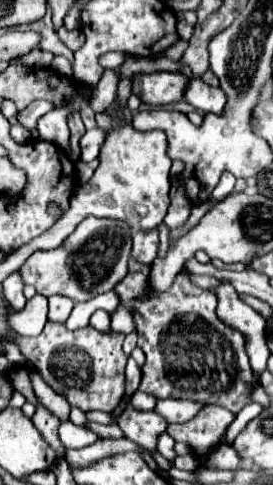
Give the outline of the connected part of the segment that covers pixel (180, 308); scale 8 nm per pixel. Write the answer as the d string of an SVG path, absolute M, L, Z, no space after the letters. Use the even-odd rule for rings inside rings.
M130 260L128 274L114 288L122 304L130 304L134 308L138 346L146 354L138 390L156 398L184 398L204 404L218 404L238 414L252 402L250 394L254 392L252 384L256 380L244 350L244 336L218 320L216 296L192 284L184 274L176 276L168 292L138 300L148 288L148 274L150 266Z

